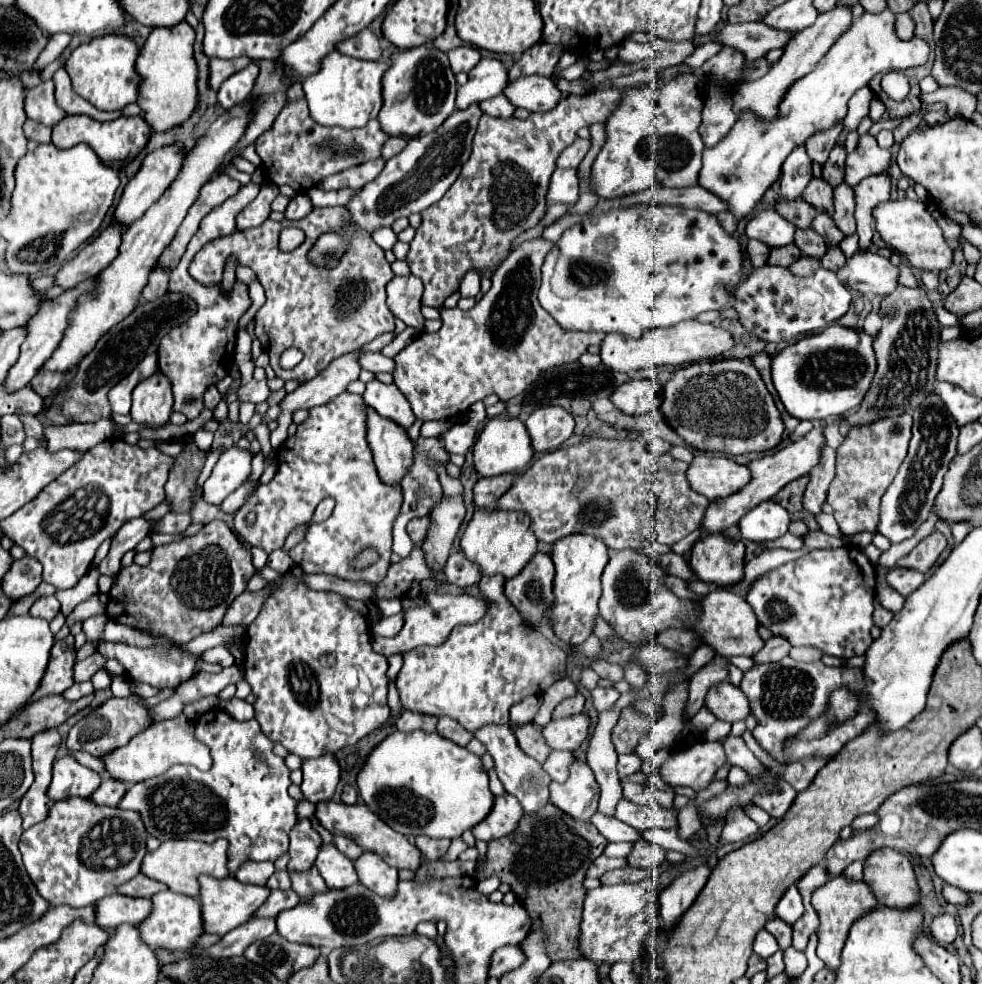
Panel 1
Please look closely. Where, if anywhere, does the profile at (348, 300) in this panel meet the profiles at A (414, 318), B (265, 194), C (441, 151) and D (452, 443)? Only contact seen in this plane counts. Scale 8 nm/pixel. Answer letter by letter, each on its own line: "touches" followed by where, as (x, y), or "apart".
A: touches (386, 297)
B: touches (253, 227)
C: touches (355, 224)
D: apart

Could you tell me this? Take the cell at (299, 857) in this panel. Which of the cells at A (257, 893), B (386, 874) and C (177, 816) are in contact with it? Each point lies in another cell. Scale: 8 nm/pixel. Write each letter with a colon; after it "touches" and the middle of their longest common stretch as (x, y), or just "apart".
A: apart
B: apart
C: touches (288, 835)

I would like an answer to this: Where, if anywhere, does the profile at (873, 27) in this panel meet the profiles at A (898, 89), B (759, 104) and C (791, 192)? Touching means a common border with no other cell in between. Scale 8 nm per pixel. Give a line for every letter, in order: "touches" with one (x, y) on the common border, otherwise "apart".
A: touches (893, 71)
B: touches (795, 82)
C: touches (786, 157)

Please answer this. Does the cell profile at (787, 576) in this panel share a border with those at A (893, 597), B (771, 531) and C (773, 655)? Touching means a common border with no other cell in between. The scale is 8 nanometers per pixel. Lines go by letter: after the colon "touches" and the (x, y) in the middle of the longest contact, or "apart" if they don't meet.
A: touches (875, 582)
B: apart
C: touches (784, 638)

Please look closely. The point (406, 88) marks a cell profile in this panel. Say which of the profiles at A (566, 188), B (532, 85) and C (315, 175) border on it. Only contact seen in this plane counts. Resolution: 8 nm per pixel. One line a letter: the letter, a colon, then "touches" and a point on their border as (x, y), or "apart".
A: apart
B: apart
C: touches (381, 128)

